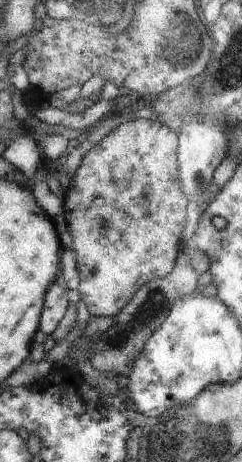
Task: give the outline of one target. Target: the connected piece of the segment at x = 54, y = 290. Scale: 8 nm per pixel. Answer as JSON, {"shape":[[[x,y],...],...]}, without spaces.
{"shape":[[[59,280],[51,283],[48,287],[38,327],[45,335],[51,335],[59,325],[59,321],[65,317],[65,311],[67,311],[70,302],[67,295],[68,290]]]}

